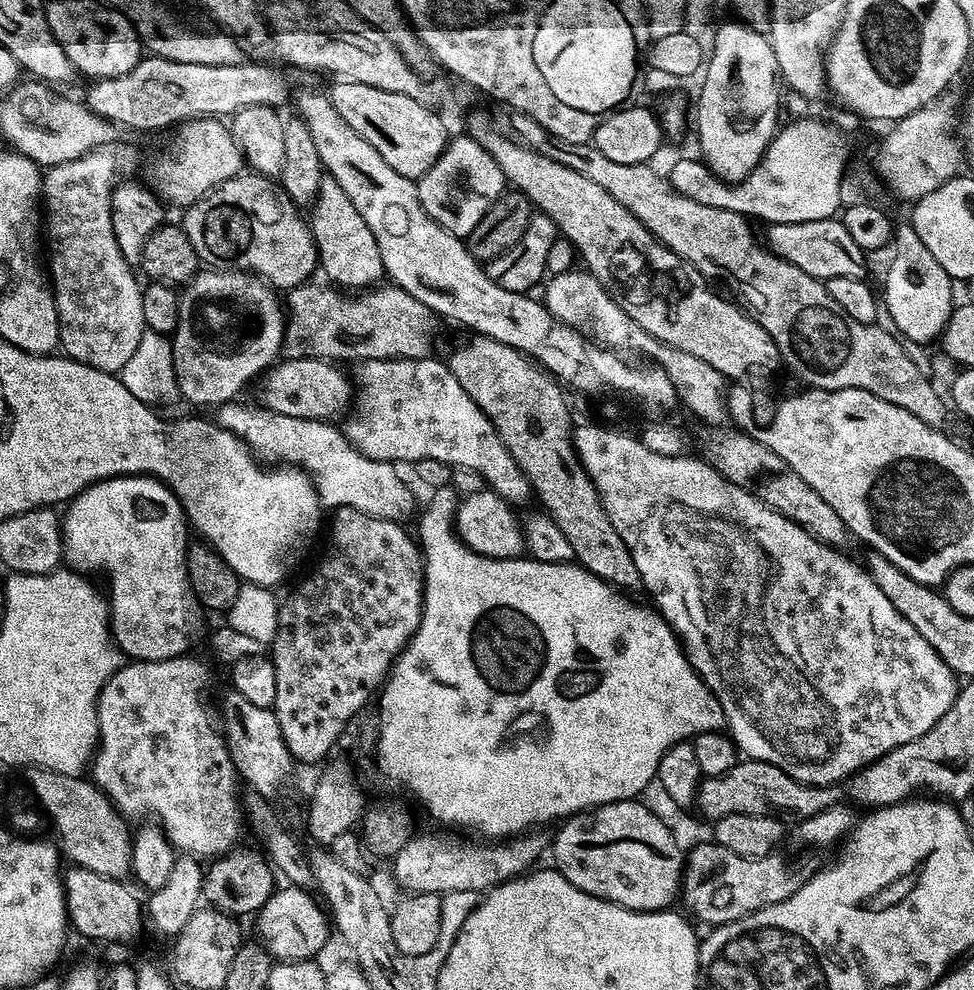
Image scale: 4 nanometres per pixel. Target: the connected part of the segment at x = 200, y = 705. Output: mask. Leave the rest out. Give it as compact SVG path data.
M193 654L175 656L169 660L141 660L128 662L116 671L106 682L106 686L100 692L100 700L96 703L96 717L100 727L100 737L96 745L94 755L90 760L90 779L97 787L101 788L115 805L117 811L129 822L144 822L151 818L168 835L168 841L172 847L181 853L197 858L217 858L231 852L237 847L236 839L240 836L240 824L242 828L242 800L236 796L236 784L238 785L238 773L236 766L228 753L228 742L224 739L221 725L212 717L212 708L204 697L204 691L208 688L212 676L208 668Z

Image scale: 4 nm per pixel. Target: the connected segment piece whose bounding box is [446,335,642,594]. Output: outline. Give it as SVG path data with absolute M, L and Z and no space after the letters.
M473 335L471 339L446 356L450 374L458 378L462 390L474 398L498 430L508 453L526 474L535 497L540 498L539 507L574 546L575 563L625 594L639 593L642 585L638 566L634 566L626 542L614 530L594 482L576 456L574 423L568 413L565 389L531 356L494 342L494 338Z

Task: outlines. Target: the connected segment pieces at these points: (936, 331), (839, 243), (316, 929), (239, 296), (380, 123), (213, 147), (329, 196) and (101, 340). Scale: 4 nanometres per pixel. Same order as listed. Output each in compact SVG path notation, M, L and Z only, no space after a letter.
M904 222L904 224L897 223L895 225L895 248L897 256L889 262L888 273L884 276L882 306L888 311L890 318L894 318L896 332L909 345L928 344L931 340L939 341L952 316L954 281L946 274L946 270L942 270L942 266L938 266L934 254L930 254L930 250L926 250L922 238L918 238L911 223Z
M843 219L768 224L766 230L768 230L767 247L778 253L786 262L798 266L798 270L806 270L806 274L810 274L815 280L865 279L866 253L858 246L858 242L854 242L854 238L850 238Z
M284 886L276 890L260 910L255 913L256 932L268 955L277 961L310 960L319 957L319 952L328 944L330 920L325 909L312 901L312 892L303 887Z
M236 269L199 271L181 291L179 322L171 337L179 395L198 406L219 407L233 401L252 378L279 359L286 310L267 281Z
M338 80L328 92L329 100L338 114L370 142L398 174L419 181L420 177L440 160L444 149L448 147L450 133L440 121L439 111L406 98L406 94L394 94L390 90L378 90L356 81Z
M199 116L184 121L172 134L168 145L157 154L156 161L152 164L150 184L161 201L169 205L187 206L201 200L222 182L241 175L245 167L244 156L232 137L231 127L223 119Z
M325 175L310 212L318 264L335 287L341 290L367 290L385 279L382 254L378 251L378 242L374 242L374 234L370 234L370 226L366 226L366 221L362 214L358 214L354 202L350 202L346 190L342 190L332 176Z
M117 142L87 152L82 158L53 164L42 176L42 212L46 217L46 228L48 224L48 256L52 259L50 283L60 319L59 347L69 360L113 374L119 374L133 357L146 331L142 318L142 284L136 281L133 265L122 258L122 250L118 250L118 242L114 242L110 218L112 190L118 183L112 168L128 168L135 160L135 150L128 144Z

